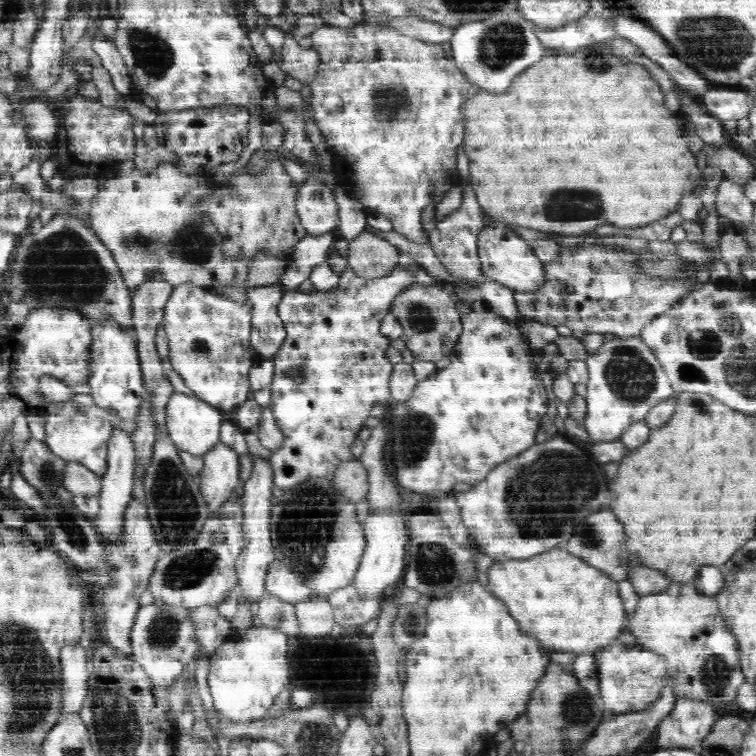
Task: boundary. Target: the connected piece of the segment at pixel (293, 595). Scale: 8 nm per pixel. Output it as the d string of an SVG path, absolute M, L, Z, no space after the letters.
M275 560L265 579L265 590L280 600L296 603L313 596L313 591L294 572Z

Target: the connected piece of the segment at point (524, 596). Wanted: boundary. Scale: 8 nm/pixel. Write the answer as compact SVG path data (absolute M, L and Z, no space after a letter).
M555 547L528 559L493 560L493 566L486 573L488 589L507 604L524 632L540 639L550 652L592 654L617 640L624 629L625 611L618 594L619 584L566 549Z

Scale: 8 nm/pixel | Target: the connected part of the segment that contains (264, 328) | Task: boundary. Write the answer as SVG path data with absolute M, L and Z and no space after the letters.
M282 282L246 290L247 299L254 306L251 343L258 357L272 358L286 340L286 327L278 317L278 305L285 293Z

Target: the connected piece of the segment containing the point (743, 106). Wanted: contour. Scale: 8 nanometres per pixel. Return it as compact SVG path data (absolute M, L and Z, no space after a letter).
M708 88L700 94L704 108L719 121L746 118L750 106L744 92L730 88Z

